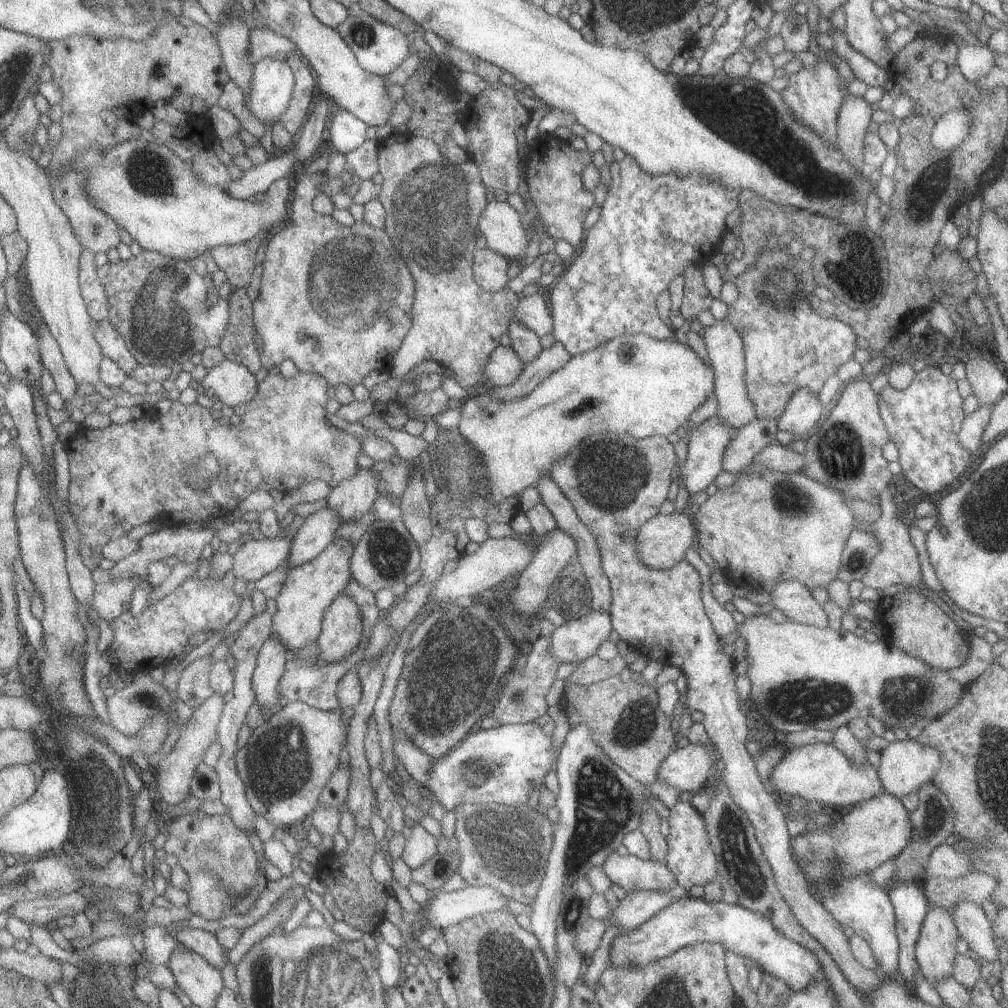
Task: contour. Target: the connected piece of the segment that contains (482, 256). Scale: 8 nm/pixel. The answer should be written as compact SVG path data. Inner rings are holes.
M488 247L475 255L475 277L479 285L488 291L499 291L508 284L508 260Z

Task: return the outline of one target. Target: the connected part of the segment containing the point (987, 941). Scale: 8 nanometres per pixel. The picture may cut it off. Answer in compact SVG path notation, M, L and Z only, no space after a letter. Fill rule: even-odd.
M960 901L951 910L951 915L960 936L968 942L971 955L993 964L998 959L999 945L981 905Z

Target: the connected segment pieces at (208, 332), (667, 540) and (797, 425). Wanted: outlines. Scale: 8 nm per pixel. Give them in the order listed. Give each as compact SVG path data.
M145 249L128 260L120 260L99 268L100 280L106 285L111 304L110 320L135 353L141 365L188 364L197 352L208 347L220 347L224 333L231 323L229 299L220 296L219 286L213 274L208 272L206 256L192 260L180 260L158 251Z
M677 511L670 514L658 513L640 525L635 536L637 559L651 569L664 570L670 567L682 565L686 550L696 546L696 529L693 525L691 513Z
M801 388L791 396L777 418L777 425L779 430L787 430L796 438L804 438L816 429L822 419L823 406L819 403L818 394Z

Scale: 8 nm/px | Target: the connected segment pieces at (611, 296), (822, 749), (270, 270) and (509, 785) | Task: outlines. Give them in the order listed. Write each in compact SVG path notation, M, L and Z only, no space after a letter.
M628 156L621 161L614 160L609 168L612 182L601 206L600 217L585 232L576 260L565 267L549 289L552 335L572 357L591 351L618 335L644 333L658 340L672 337L670 328L658 315L656 299L668 289L675 276L683 274L686 266L702 266L710 262L727 230L726 217L739 206L740 190L722 190L719 183L707 175L649 175Z
M814 743L793 747L768 774L769 786L777 797L800 797L806 801L824 802L837 812L884 792L878 770L869 762L854 765L833 743Z
M322 172L311 173L302 177L294 191L290 220L282 228L276 231L267 248L267 256L262 275L262 286L259 297L254 301L254 322L256 332L262 337L264 352L260 353L262 368L269 371L278 369L286 360L292 360L302 373L314 373L325 376L331 386L347 384L351 388L364 382L364 378L374 370L391 371L394 367L396 353L403 347L404 341L413 327L413 306L417 297L417 282L409 262L402 258L402 254L396 250L393 236L384 228L373 227L364 220L359 224L354 223L351 227L342 225L333 215L320 214L315 209L316 197L322 192L321 186L328 184L330 177Z
M538 722L510 723L496 728L477 729L468 733L458 747L440 759L434 759L429 782L426 784L448 811L462 803L528 804L532 782L544 783L544 777L556 770L559 750L553 747L551 735L542 731Z

